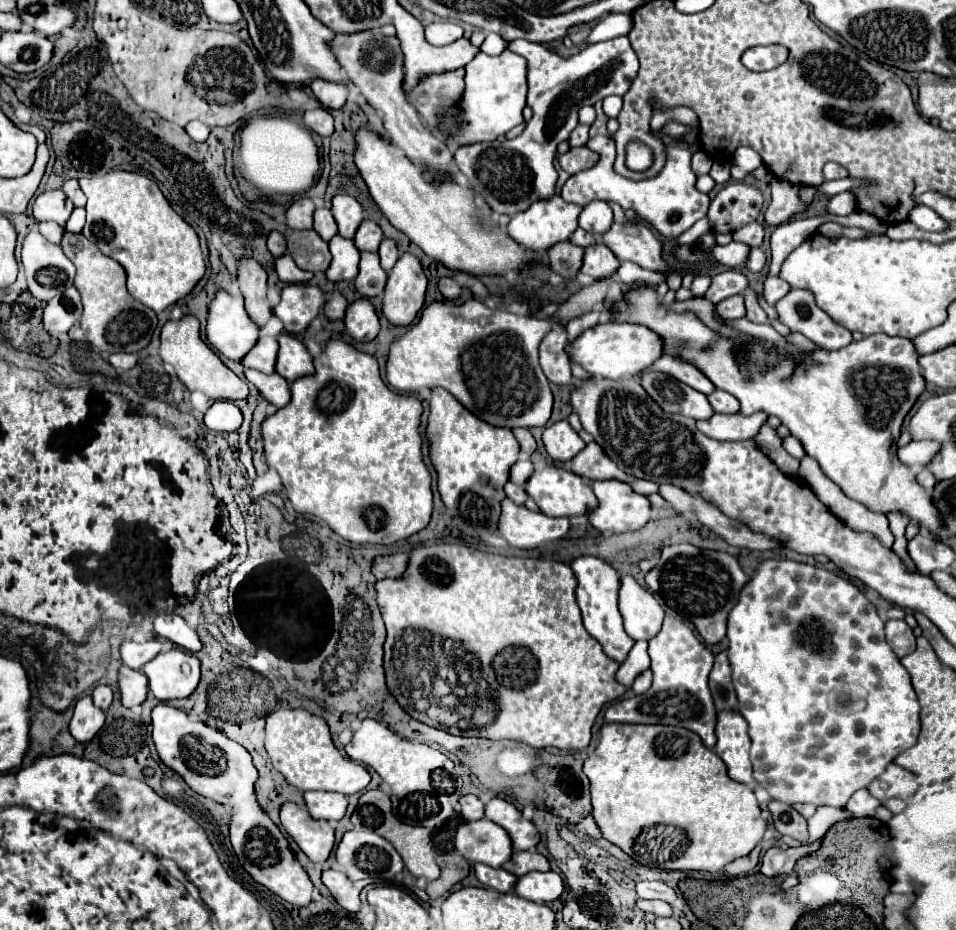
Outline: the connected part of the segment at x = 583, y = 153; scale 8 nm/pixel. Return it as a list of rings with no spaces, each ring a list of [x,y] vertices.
[[[573,147],[565,155],[559,155],[559,165],[569,175],[575,175],[581,169],[591,167],[597,161],[597,155],[591,153],[587,147]]]

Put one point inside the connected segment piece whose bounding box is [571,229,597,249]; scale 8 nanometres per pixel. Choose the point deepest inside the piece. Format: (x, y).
(582, 238)

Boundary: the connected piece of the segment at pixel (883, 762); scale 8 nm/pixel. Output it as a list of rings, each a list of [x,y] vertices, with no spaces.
[[[767,559],[759,563],[749,583],[741,589],[739,603],[733,607],[727,619],[727,637],[729,637],[729,649],[727,657],[733,671],[733,685],[739,699],[739,713],[749,723],[749,737],[751,737],[751,763],[753,763],[753,777],[759,783],[759,787],[767,789],[773,799],[785,801],[785,803],[813,803],[813,805],[831,805],[831,807],[845,807],[849,797],[867,787],[873,779],[877,779],[885,767],[905,749],[913,747],[917,743],[919,735],[919,701],[911,687],[911,677],[897,659],[897,655],[891,651],[891,647],[885,641],[883,635],[883,621],[877,615],[871,601],[851,583],[835,573],[797,563],[791,559]]]

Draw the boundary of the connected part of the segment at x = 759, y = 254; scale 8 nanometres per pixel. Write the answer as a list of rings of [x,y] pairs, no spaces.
[[[751,249],[749,259],[745,261],[745,269],[753,271],[753,273],[759,273],[763,267],[765,267],[765,253],[761,249]]]

